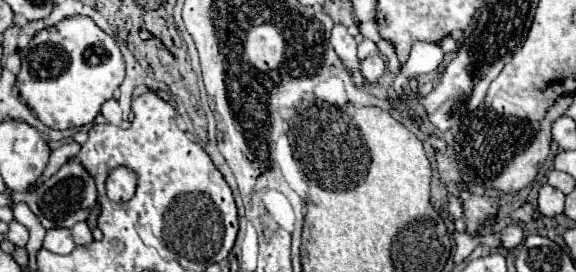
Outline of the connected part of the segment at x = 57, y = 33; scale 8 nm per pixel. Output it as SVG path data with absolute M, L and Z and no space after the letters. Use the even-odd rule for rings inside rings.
M67 17L55 27L39 31L31 43L19 51L21 57L21 71L17 75L17 89L23 101L33 109L41 123L51 129L69 129L69 127L83 127L93 123L101 111L101 105L113 99L115 91L125 79L125 61L119 51L119 45L111 35L101 31L89 17Z

